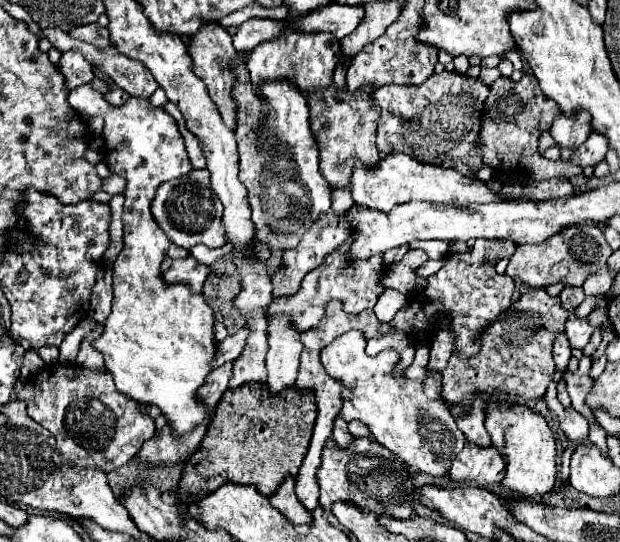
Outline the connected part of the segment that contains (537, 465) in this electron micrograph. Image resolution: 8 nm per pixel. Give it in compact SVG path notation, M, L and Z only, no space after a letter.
M515 403L487 405L485 411L485 429L491 435L493 447L497 447L505 459L503 485L525 497L549 493L555 483L555 439L545 417Z

